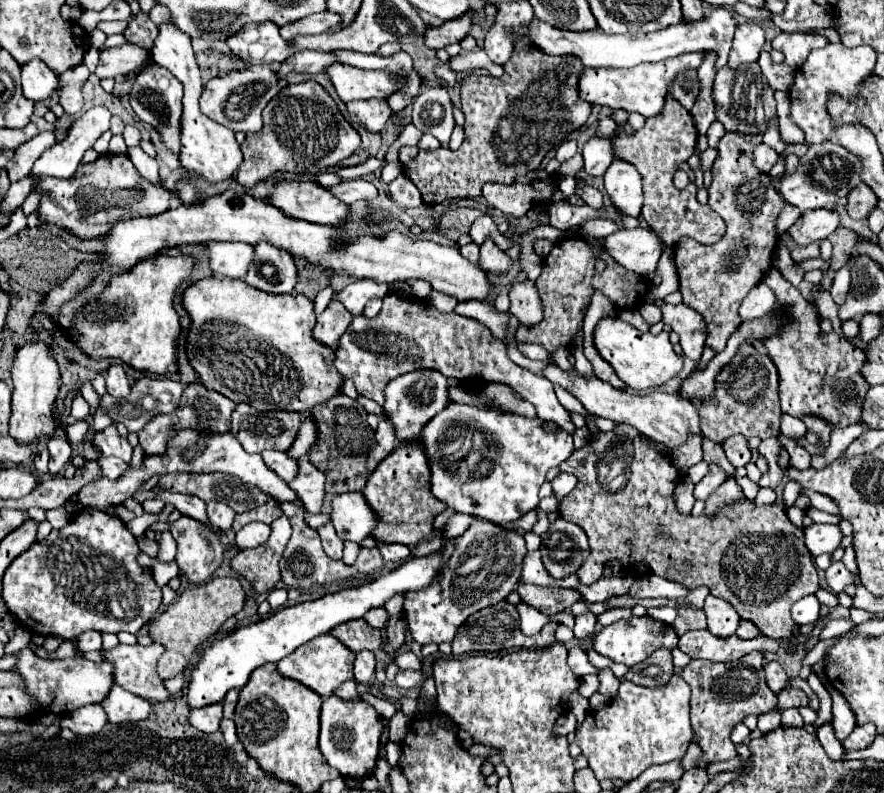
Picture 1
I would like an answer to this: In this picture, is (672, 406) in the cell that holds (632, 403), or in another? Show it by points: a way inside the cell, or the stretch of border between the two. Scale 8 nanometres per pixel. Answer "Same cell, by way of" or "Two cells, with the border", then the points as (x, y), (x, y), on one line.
Same cell, by way of (671, 406)

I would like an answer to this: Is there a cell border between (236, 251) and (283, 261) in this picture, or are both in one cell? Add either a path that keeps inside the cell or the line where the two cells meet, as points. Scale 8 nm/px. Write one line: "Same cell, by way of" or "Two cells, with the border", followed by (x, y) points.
Two cells, with the border (245, 281), (248, 271), (250, 271), (250, 267), (257, 266), (256, 259), (258, 259), (258, 256), (255, 254), (254, 245)

